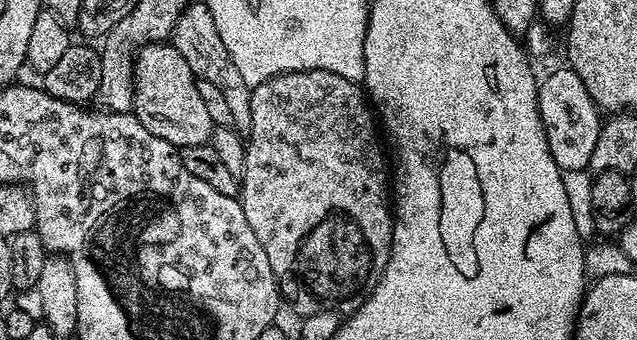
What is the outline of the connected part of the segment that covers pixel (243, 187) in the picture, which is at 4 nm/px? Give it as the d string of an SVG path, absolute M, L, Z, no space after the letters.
M314 69L313 71L291 71L285 75L276 75L273 79L262 81L262 85L253 87L250 97L250 117L252 129L246 135L244 172L238 177L238 198L246 213L246 221L250 221L250 229L254 229L254 237L258 237L262 249L266 249L266 257L270 260L270 269L274 269L274 277L280 288L280 294L287 302L288 299L292 302L293 309L298 313L297 316L314 315L331 308L328 307L331 303L336 303L337 309L335 310L341 316L347 317L358 310L361 305L359 298L352 298L360 294L363 296L365 292L375 287L386 269L392 252L394 211L390 206L390 175L387 170L384 172L384 155L380 152L379 141L376 140L378 123L374 118L373 108L361 84L346 81L346 77L338 77L338 73L330 73L326 69Z

